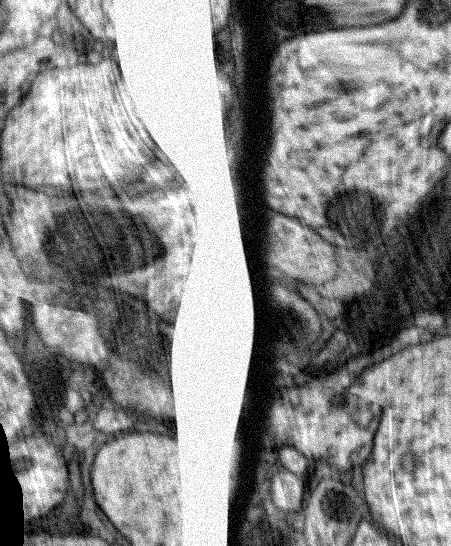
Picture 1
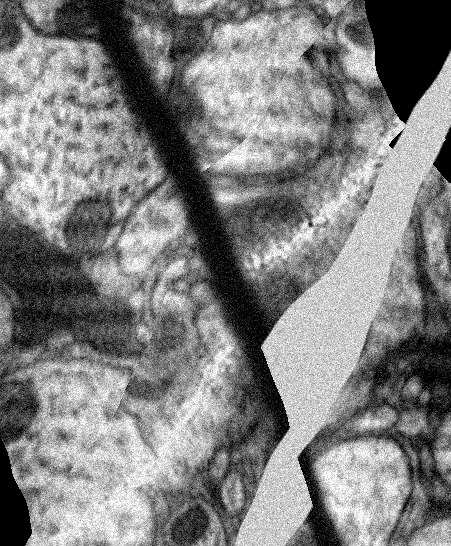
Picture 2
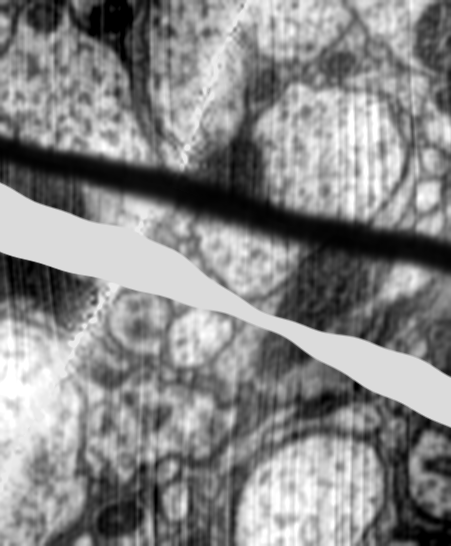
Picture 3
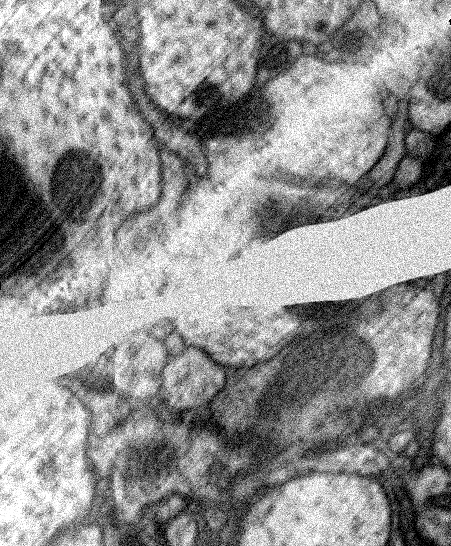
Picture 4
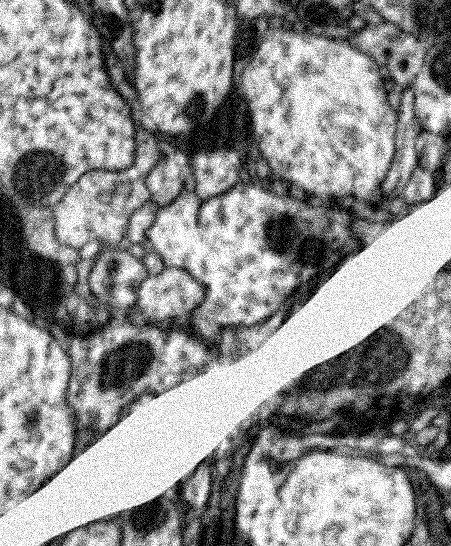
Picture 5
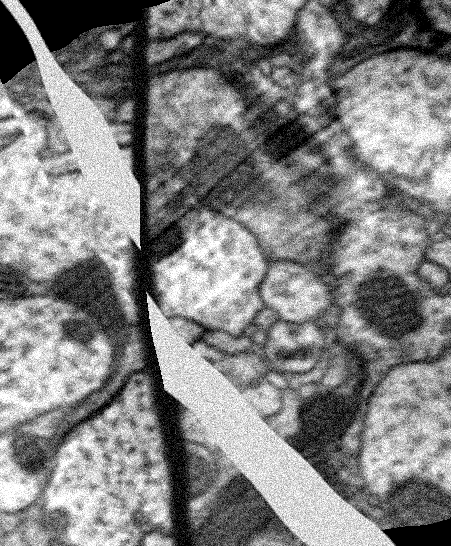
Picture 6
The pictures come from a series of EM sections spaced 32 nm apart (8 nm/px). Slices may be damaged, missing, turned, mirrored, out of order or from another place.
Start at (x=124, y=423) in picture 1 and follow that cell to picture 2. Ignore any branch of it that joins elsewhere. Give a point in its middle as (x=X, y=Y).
(x=380, y=418)

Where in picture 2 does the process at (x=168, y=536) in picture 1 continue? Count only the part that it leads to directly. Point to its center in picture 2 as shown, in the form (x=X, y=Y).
(x=343, y=504)

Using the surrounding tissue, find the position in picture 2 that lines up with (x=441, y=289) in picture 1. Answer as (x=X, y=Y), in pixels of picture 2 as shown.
(x=39, y=316)

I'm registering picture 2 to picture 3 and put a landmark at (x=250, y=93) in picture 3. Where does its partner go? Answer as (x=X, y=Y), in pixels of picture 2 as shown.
(x=175, y=52)

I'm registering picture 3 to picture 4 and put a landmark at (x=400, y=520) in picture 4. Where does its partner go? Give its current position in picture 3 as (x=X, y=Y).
(x=395, y=486)

